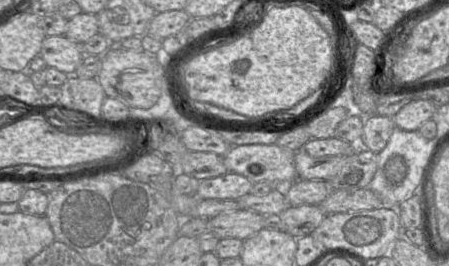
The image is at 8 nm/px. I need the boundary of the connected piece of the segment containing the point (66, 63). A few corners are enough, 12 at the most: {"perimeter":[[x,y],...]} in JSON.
{"perimeter":[[46,36],[39,54],[49,67],[73,75],[84,58],[66,36]]}

